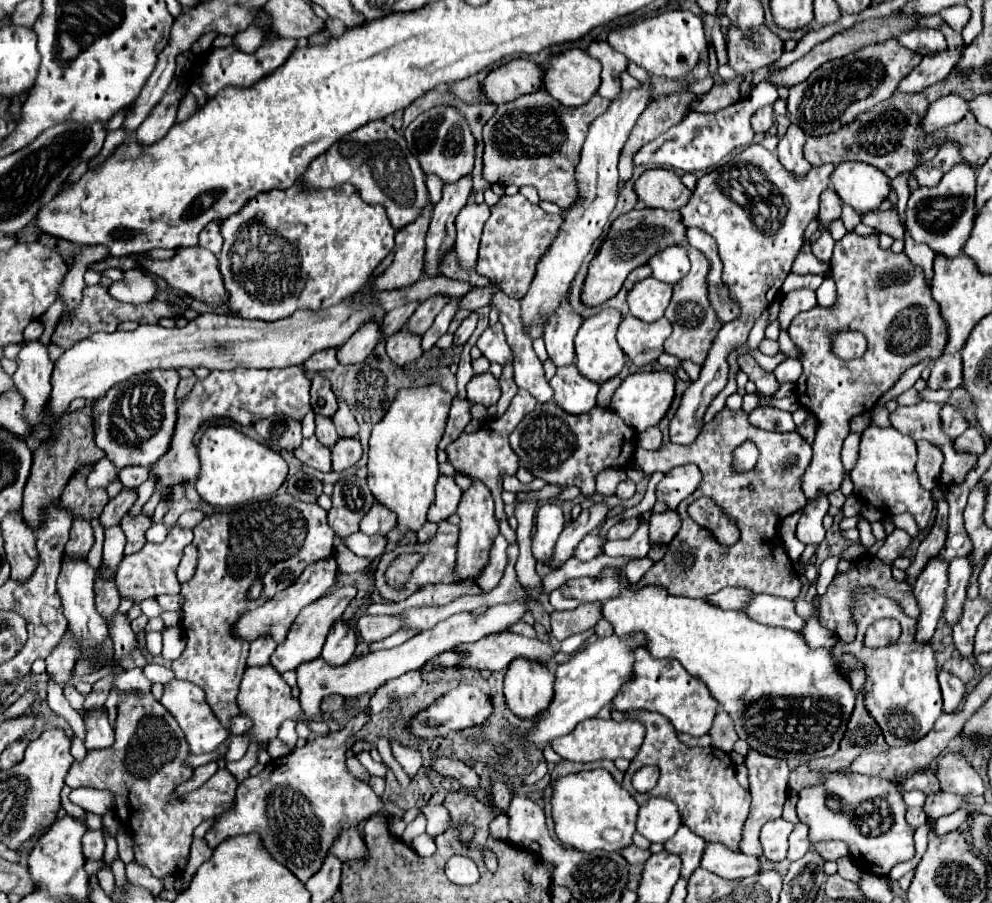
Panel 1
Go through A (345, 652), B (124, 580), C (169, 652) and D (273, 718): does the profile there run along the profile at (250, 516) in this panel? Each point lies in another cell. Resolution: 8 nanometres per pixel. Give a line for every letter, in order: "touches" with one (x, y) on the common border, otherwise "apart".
A: apart
B: touches (193, 535)
C: touches (185, 643)
D: touches (237, 692)

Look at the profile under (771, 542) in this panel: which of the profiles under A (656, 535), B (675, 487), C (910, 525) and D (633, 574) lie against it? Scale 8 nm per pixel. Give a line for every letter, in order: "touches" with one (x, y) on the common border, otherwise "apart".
A: touches (680, 526)
B: touches (698, 484)
C: apart
D: touches (642, 576)

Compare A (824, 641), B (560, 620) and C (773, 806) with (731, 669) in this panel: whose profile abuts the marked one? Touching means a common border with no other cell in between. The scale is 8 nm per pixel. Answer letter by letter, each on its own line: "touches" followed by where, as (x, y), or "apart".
A: touches (809, 645)
B: touches (579, 605)
C: touches (771, 755)

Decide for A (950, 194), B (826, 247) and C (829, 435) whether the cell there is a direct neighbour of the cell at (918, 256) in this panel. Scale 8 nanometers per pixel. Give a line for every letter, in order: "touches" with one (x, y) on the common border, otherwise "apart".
A: touches (920, 242)
B: apart
C: touches (916, 265)

